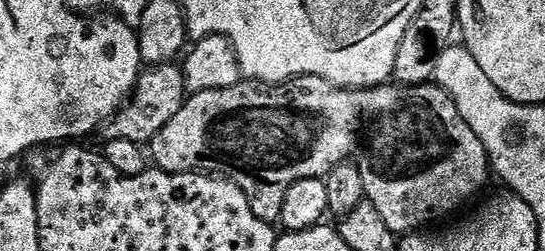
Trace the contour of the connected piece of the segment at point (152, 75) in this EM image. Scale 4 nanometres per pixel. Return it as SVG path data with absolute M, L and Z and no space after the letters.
M164 63L161 67L148 66L135 83L130 99L119 108L115 118L102 128L102 138L133 141L140 145L150 144L151 138L161 129L165 129L169 121L173 121L177 109L183 107L183 100L188 98L188 95L182 66L175 63Z

